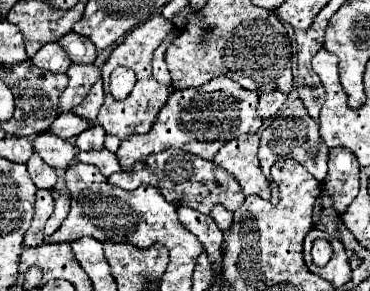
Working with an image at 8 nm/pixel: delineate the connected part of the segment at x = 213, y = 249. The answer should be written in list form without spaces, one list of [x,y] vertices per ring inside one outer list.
[[[178,207],[178,217],[180,217],[180,223],[198,237],[198,241],[202,243],[212,265],[214,265],[214,271],[220,273],[222,270],[222,253],[223,249],[223,233],[214,219],[210,215],[202,215],[202,213],[196,213],[194,209],[188,209],[188,207]]]

